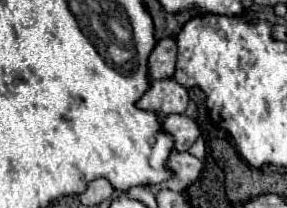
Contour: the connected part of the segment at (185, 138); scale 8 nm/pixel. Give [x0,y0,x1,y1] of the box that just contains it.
[164,114,200,152]

